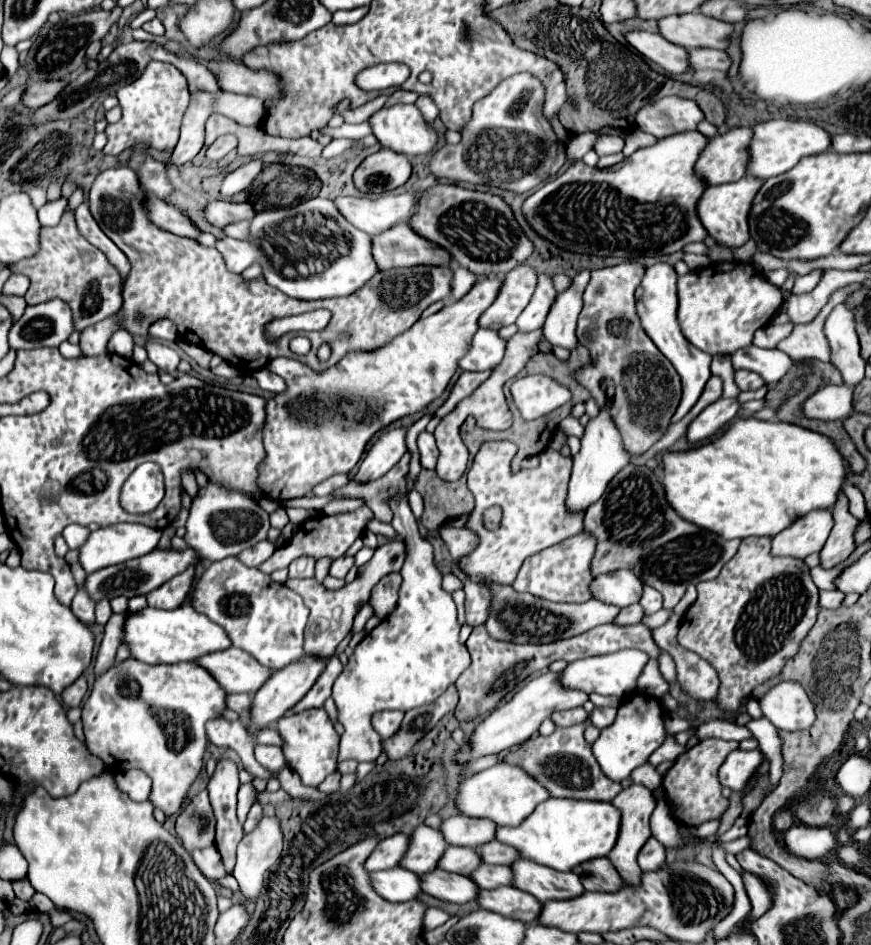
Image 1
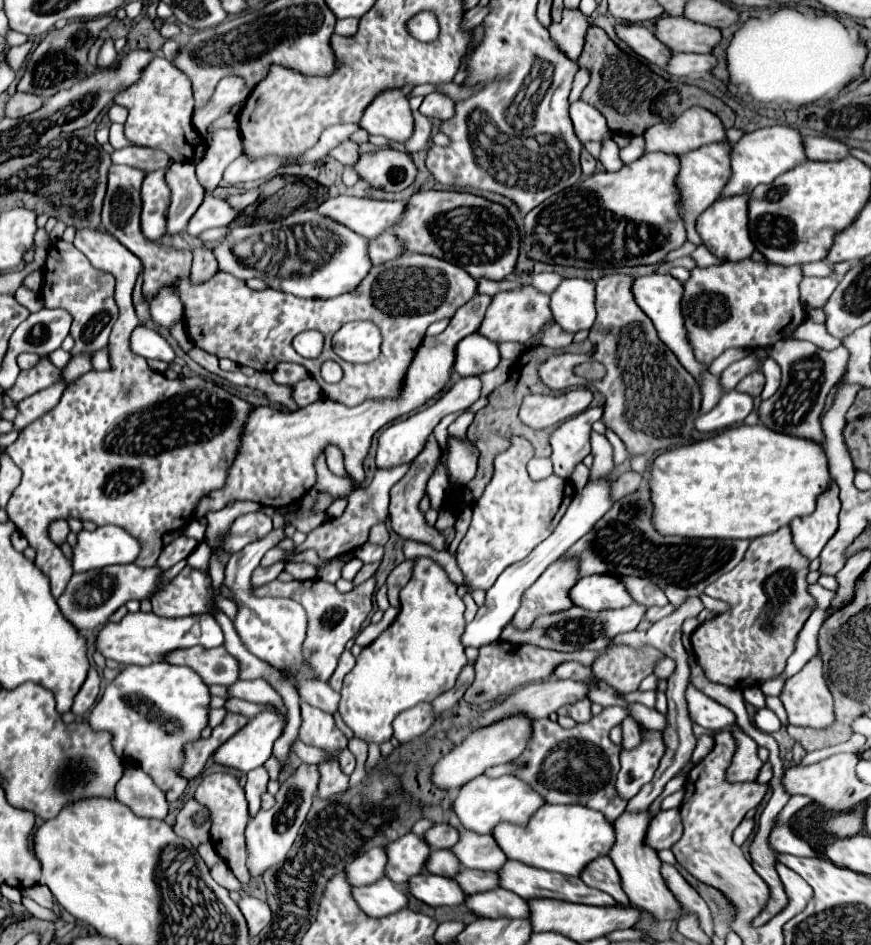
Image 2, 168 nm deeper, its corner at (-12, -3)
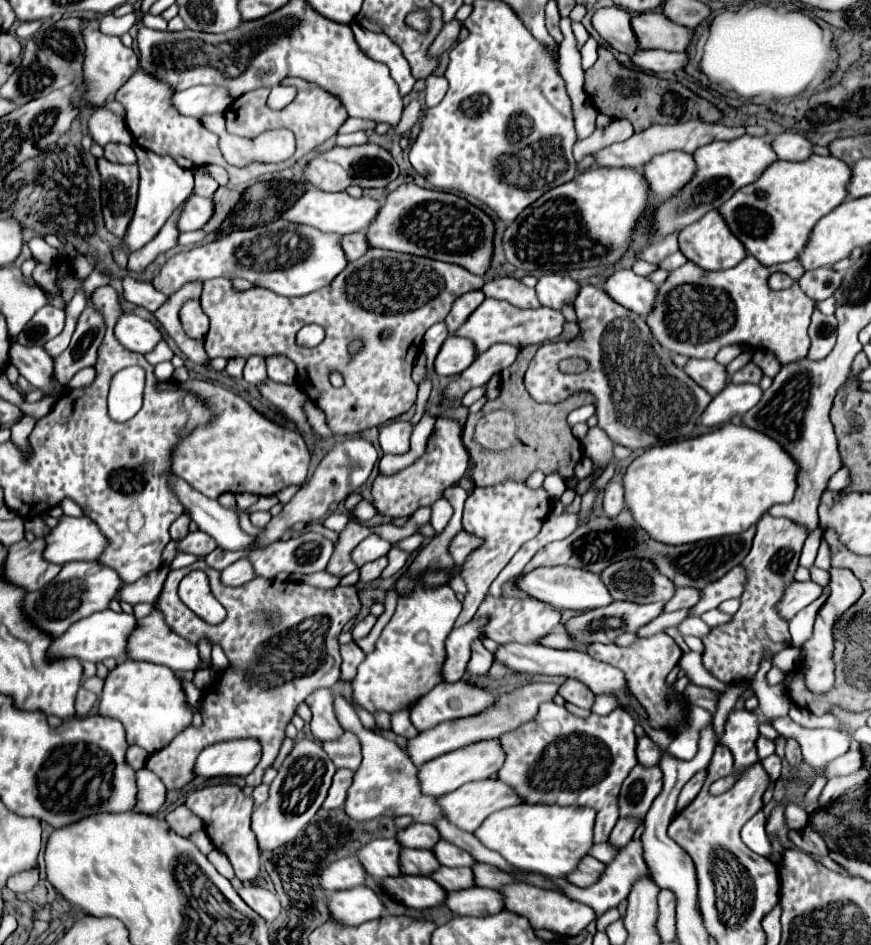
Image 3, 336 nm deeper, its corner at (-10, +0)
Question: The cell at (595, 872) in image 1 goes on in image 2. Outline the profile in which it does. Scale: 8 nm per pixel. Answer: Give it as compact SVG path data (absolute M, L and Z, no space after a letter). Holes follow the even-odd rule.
M600 856L600 858L592 860L582 870L580 878L590 888L598 888L598 890L614 896L618 900L618 904L622 904L622 906L628 904L628 896L624 894L624 890L620 886L620 876L618 876L618 872L616 872L616 868L608 856Z

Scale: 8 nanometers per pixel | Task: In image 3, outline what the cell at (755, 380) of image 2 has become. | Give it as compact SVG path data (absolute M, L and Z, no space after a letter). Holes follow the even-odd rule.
M748 363L746 367L742 367L740 371L732 375L732 383L754 383L756 385L760 383L760 379L762 379L762 371L754 363Z

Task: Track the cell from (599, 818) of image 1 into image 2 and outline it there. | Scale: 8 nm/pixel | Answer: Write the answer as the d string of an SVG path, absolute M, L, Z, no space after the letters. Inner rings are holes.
M570 804L570 806L540 806L528 820L526 826L512 822L502 822L492 832L494 840L508 856L508 860L518 860L522 864L542 868L548 872L558 872L564 876L580 876L582 868L598 856L606 856L614 844L612 824L596 810Z

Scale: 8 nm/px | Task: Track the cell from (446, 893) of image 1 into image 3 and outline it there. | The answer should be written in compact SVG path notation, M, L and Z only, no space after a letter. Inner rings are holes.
M402 875L402 877L386 877L382 881L384 889L412 909L426 909L446 901L444 889L432 881L432 877L424 875Z

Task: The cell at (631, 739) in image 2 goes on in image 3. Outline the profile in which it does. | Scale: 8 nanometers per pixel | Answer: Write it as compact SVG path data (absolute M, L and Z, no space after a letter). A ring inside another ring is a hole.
M638 737L636 741L636 757L640 765L658 765L660 759L660 749L656 747L656 743L650 737Z

